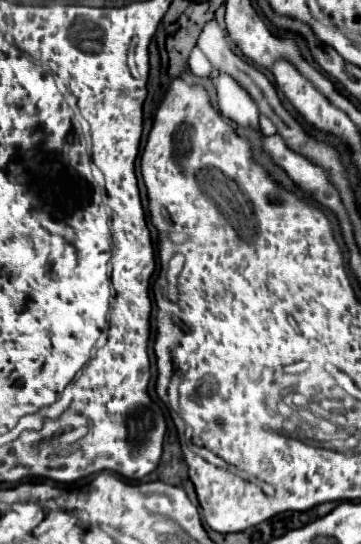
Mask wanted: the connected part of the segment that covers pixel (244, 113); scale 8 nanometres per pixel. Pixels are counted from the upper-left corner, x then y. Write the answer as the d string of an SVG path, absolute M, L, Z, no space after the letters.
M220 75L216 79L216 91L218 91L218 107L224 117L232 119L240 127L260 129L258 109L248 97L248 93L236 81L232 81L228 75Z

